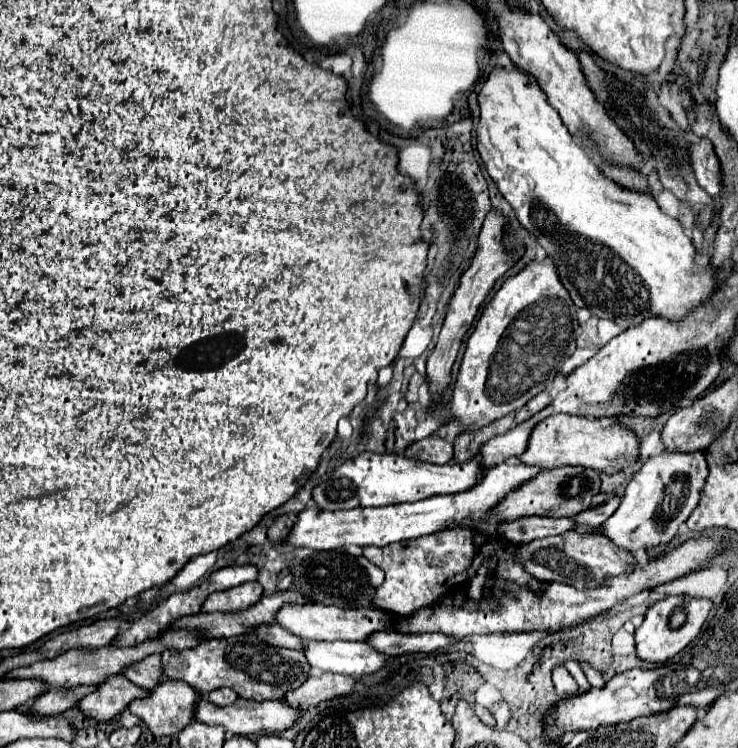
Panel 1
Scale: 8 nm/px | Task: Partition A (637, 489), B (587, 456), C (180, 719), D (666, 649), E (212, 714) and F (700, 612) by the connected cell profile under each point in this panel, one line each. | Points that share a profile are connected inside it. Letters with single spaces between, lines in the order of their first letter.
A
B
C
D F
E

